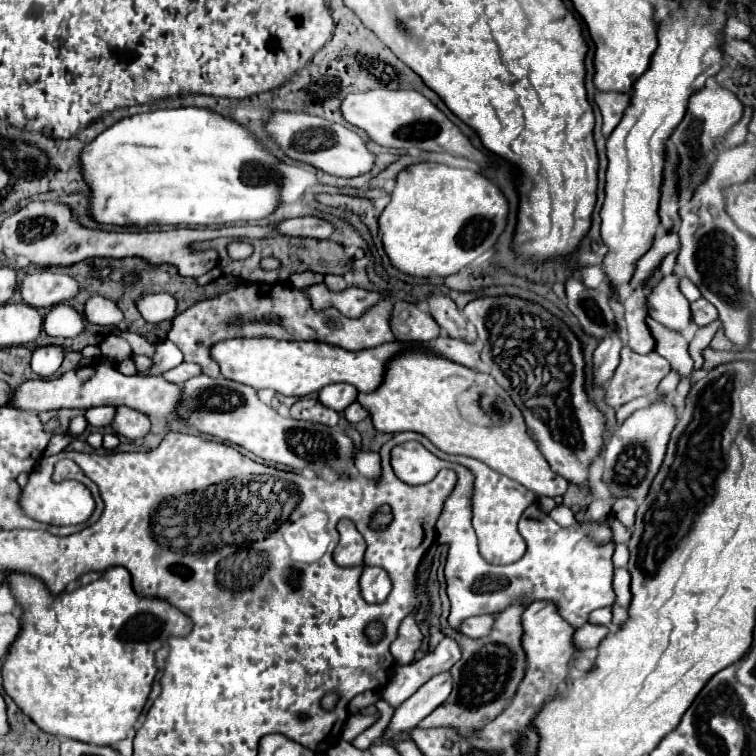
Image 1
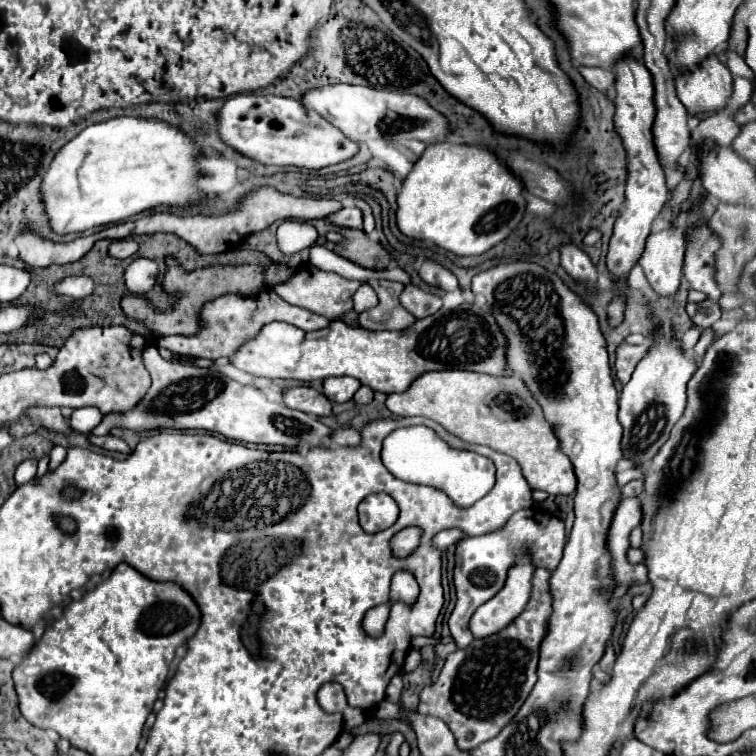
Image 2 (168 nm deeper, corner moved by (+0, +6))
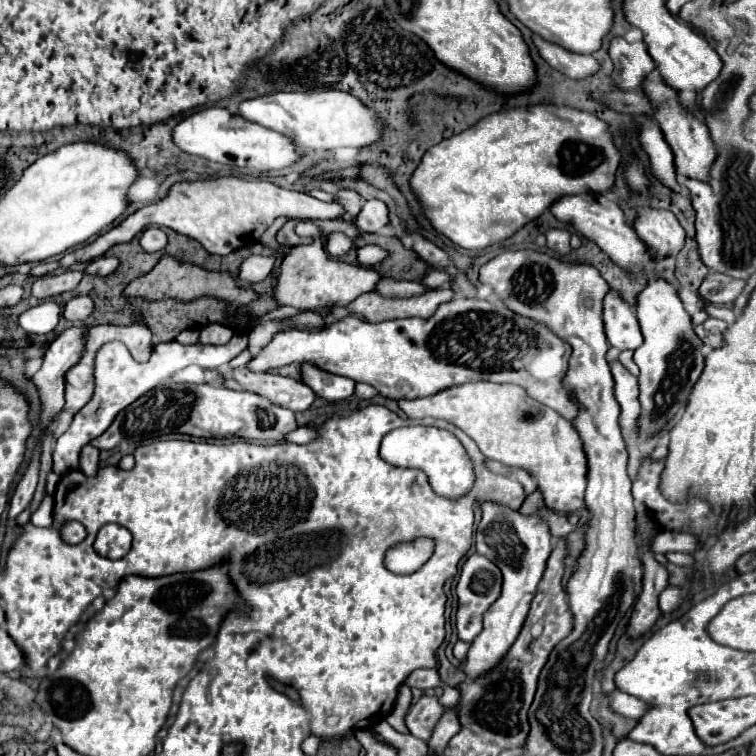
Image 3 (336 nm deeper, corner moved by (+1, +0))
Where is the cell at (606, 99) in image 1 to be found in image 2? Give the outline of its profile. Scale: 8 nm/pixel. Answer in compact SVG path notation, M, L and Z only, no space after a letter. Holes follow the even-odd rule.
M576 65L576 69L598 91L608 93L610 85L614 85L614 73L608 67L584 67L584 65Z

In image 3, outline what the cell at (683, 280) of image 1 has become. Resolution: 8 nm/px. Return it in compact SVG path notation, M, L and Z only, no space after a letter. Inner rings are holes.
M707 305L705 306L705 311L707 311L711 317L724 320L728 324L734 323L736 320L736 315L730 308Z

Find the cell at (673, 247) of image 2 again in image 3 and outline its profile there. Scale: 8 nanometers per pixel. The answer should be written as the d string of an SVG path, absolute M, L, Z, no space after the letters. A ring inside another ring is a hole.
M651 209L647 213L639 213L635 219L635 231L647 245L653 259L675 259L685 243L685 231L671 211Z

